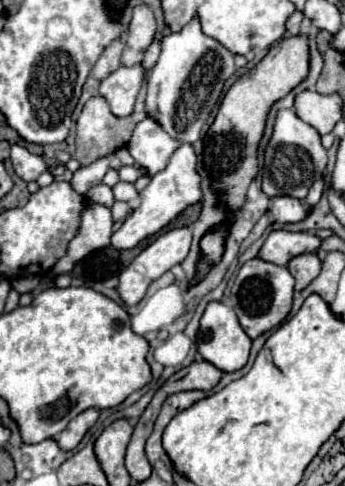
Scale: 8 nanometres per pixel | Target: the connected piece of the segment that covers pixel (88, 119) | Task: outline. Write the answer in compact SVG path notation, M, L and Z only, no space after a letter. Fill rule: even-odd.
M146 81L142 83L142 89L140 89L140 95L136 99L136 107L132 111L132 115L128 115L124 119L120 119L120 117L116 117L116 115L110 113L110 107L108 107L108 103L106 103L104 97L92 97L84 105L84 109L82 109L82 113L80 113L78 121L76 121L78 127L76 127L76 153L74 153L74 159L78 159L78 163L82 167L88 167L90 163L94 163L96 159L100 159L102 155L110 155L116 149L126 147L126 143L130 141L130 135L132 135L134 127L146 117L144 95L146 95Z

